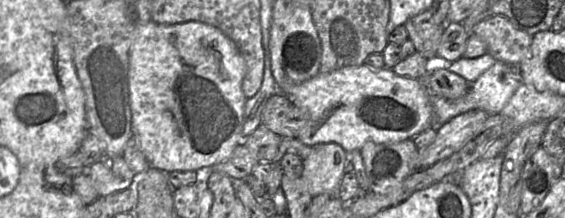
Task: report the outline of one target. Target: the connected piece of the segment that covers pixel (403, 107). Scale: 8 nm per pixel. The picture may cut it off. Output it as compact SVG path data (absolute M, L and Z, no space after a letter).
M365 64L337 69L316 76L290 88L289 101L307 114L308 121L298 135L303 144L313 147L321 143L336 143L347 153L360 150L366 143L397 143L413 139L432 127L432 105L428 91L418 80L398 76L392 69L372 69Z

